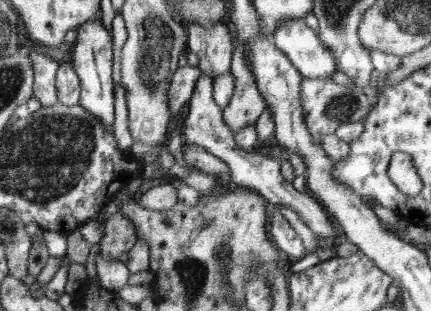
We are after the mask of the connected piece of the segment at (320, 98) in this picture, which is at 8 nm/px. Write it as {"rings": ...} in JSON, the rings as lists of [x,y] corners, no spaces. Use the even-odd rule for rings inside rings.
{"rings":[[[331,78],[304,79],[300,85],[302,117],[314,143],[322,144],[322,135],[336,134],[340,125],[362,121],[370,112],[372,101],[362,92],[362,88],[352,88],[336,84]]]}

